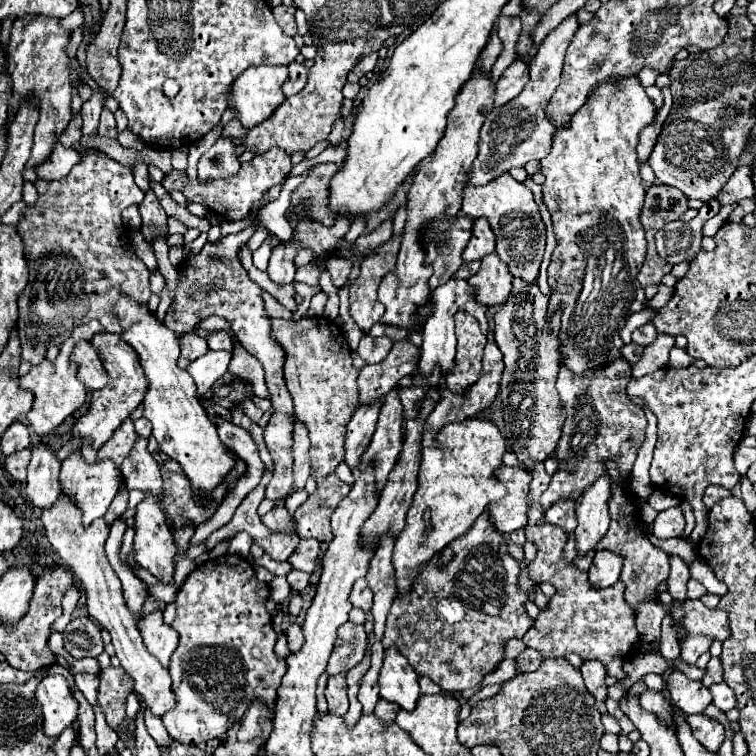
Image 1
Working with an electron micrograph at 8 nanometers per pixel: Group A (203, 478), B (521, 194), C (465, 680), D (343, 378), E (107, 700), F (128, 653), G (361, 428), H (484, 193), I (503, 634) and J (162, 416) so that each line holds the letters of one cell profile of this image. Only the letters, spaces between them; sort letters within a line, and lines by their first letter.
A J
B H
C I
D
E
F
G

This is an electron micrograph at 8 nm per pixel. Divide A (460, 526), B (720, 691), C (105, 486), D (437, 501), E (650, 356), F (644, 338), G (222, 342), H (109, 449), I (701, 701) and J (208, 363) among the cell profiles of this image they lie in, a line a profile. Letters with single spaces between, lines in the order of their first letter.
A D
B
C
E
F
G
H
I
J

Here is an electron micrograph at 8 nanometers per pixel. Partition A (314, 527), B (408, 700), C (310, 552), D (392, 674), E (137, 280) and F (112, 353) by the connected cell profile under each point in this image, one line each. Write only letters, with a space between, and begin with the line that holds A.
A
B D
C
E
F

